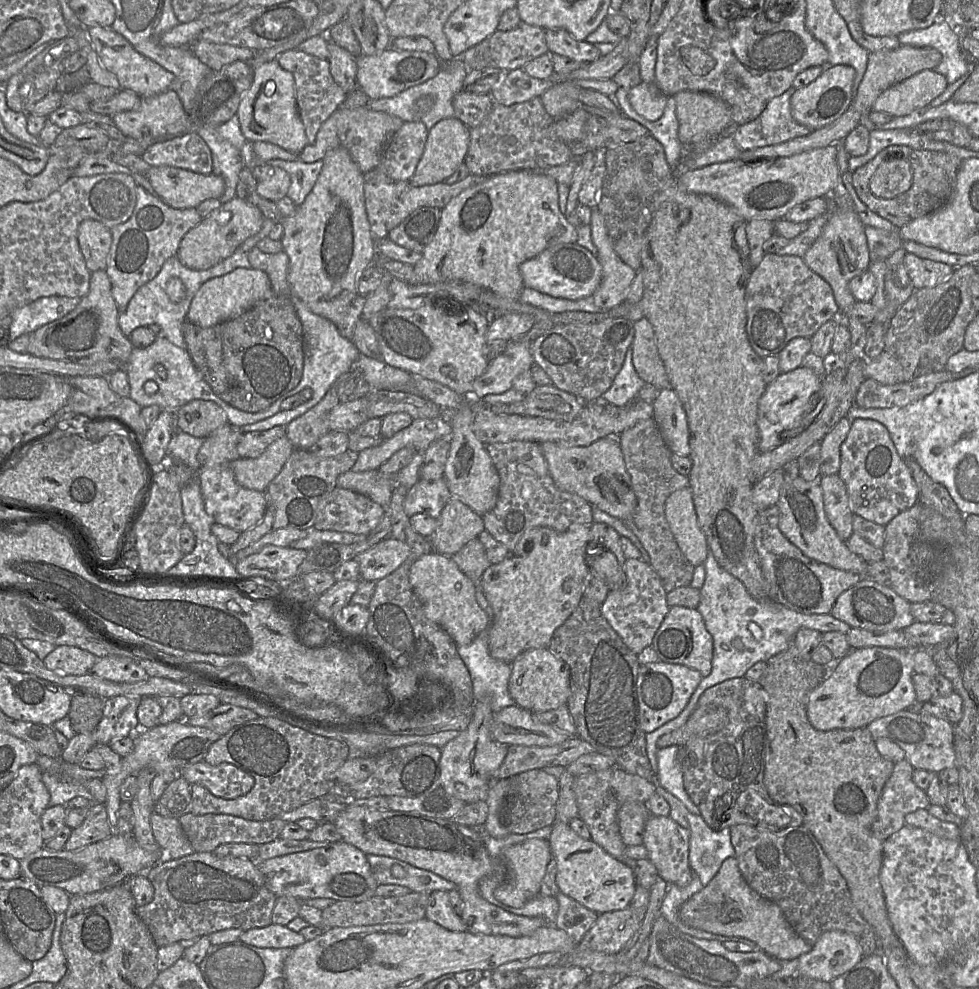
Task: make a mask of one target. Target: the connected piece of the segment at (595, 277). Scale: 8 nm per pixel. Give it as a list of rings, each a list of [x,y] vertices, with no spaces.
[[[575,243],[556,244],[520,265],[524,286],[557,298],[578,300],[593,295],[601,281],[601,265],[588,249]]]

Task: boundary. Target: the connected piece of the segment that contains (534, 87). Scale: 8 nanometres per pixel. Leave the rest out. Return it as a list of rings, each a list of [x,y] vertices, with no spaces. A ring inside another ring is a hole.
[[[515,69],[503,73],[490,96],[495,104],[511,106],[541,97],[556,83],[554,79],[537,79],[529,76],[523,69]]]

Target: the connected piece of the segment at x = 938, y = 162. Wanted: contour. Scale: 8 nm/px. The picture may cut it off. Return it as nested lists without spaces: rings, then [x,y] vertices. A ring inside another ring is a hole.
[[[890,145],[851,174],[852,185],[859,199],[869,210],[888,220],[896,229],[900,229],[909,222],[936,211],[948,202],[954,191],[957,173],[962,162],[963,160],[957,156],[944,152]],[[886,157],[902,157],[910,163],[912,169],[912,185],[909,190],[891,199],[878,198],[872,194],[869,188],[872,174]]]

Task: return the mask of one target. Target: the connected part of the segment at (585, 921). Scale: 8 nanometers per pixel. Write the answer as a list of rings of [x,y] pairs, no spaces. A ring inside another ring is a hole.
[[[560,892],[555,898],[558,902],[558,912],[553,926],[564,931],[574,944],[578,944],[594,924],[598,914]]]

